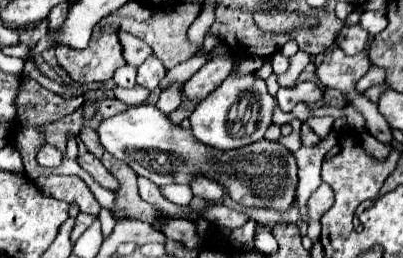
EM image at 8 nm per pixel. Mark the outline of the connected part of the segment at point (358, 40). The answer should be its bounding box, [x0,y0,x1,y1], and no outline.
[337,25,367,55]

